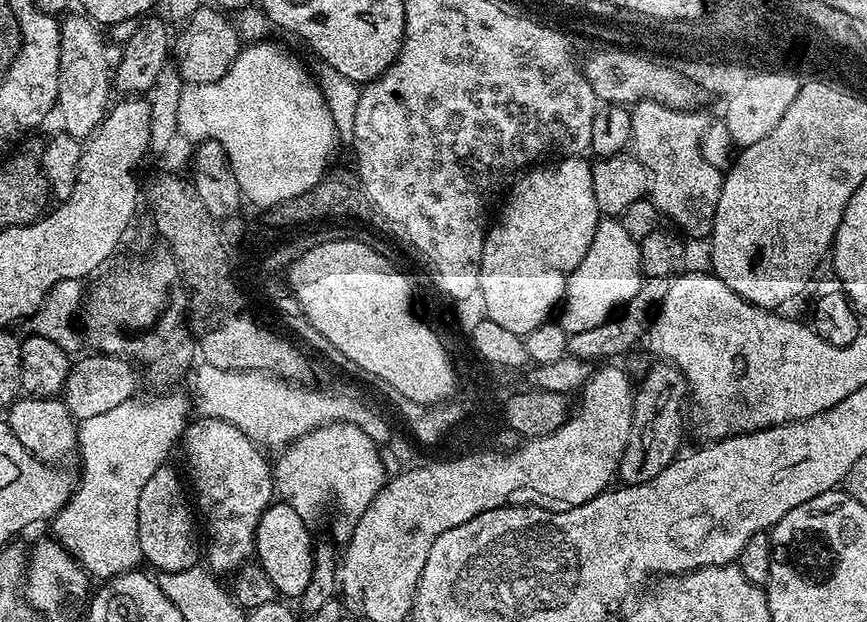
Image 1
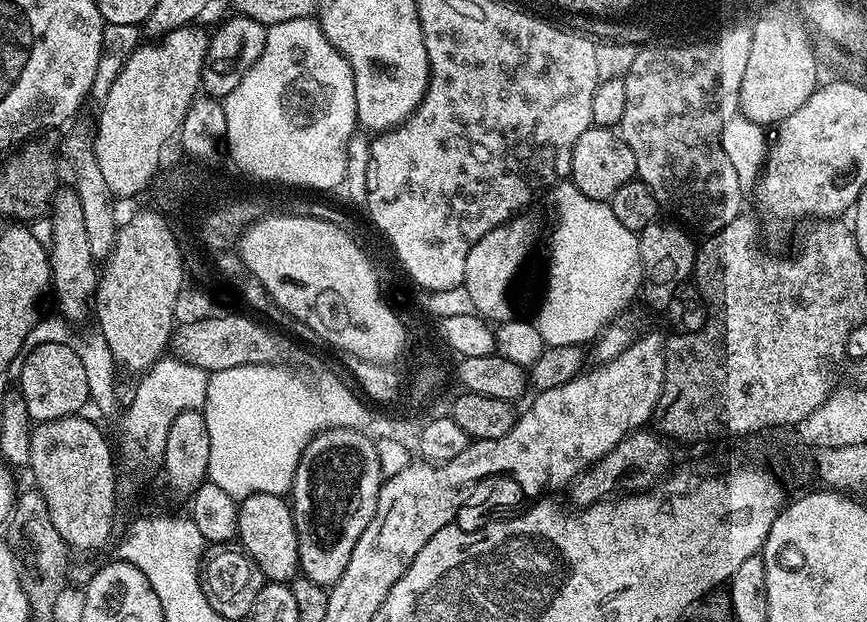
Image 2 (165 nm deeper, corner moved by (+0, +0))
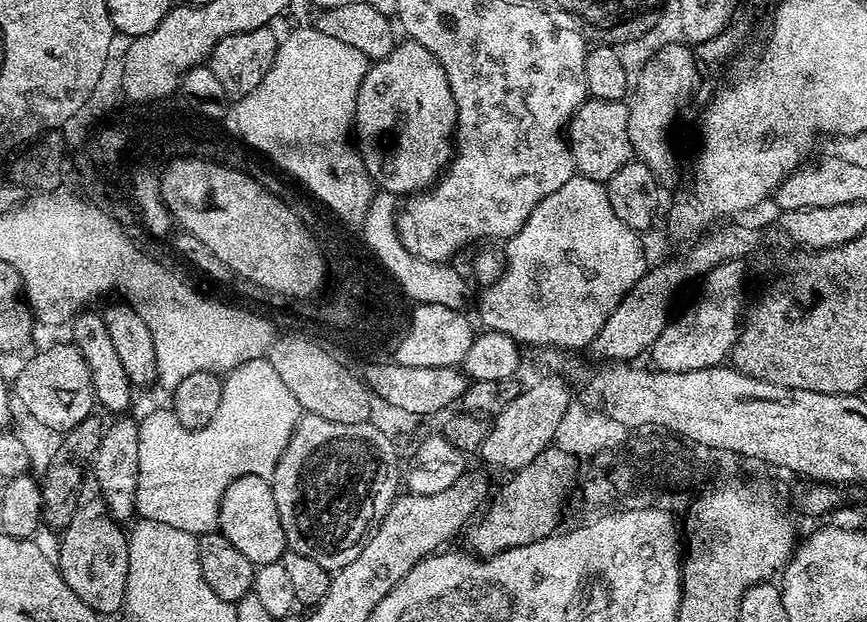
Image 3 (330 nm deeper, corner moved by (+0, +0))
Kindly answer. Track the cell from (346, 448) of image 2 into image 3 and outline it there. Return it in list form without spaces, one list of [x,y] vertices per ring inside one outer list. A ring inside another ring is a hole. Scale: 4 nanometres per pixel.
[[[301,415],[270,477],[278,518],[291,551],[303,554],[313,562],[318,562],[318,566],[329,570],[350,566],[350,562],[358,558],[364,541],[373,527],[379,524],[386,510],[390,510],[402,488],[402,464],[400,468],[400,460],[396,457],[392,442],[391,435],[376,429],[371,423],[342,426],[342,422],[326,422],[326,418]]]

